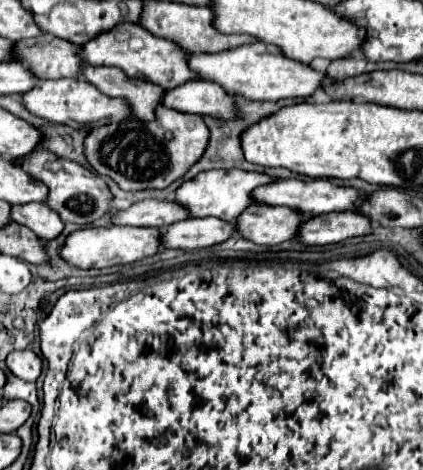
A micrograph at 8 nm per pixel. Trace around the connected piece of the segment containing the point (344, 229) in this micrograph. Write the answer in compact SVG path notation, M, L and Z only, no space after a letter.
M325 213L321 217L311 217L301 225L301 237L305 245L325 245L339 243L349 237L367 235L371 223L361 213Z

